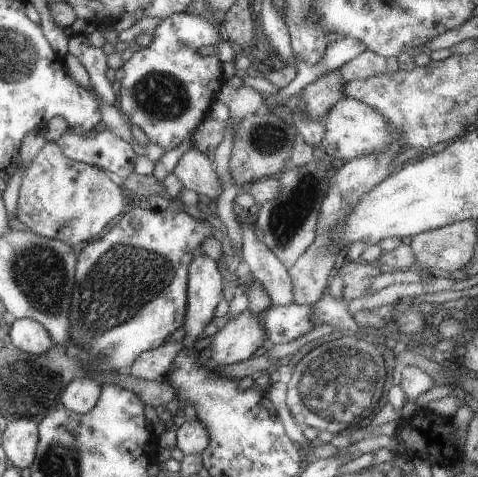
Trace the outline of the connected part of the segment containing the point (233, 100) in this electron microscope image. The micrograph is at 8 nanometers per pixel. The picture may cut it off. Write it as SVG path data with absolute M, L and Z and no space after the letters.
M226 81L216 92L215 100L226 104L230 116L239 119L263 110L264 105L262 96L254 88L244 85L234 88L230 87Z

